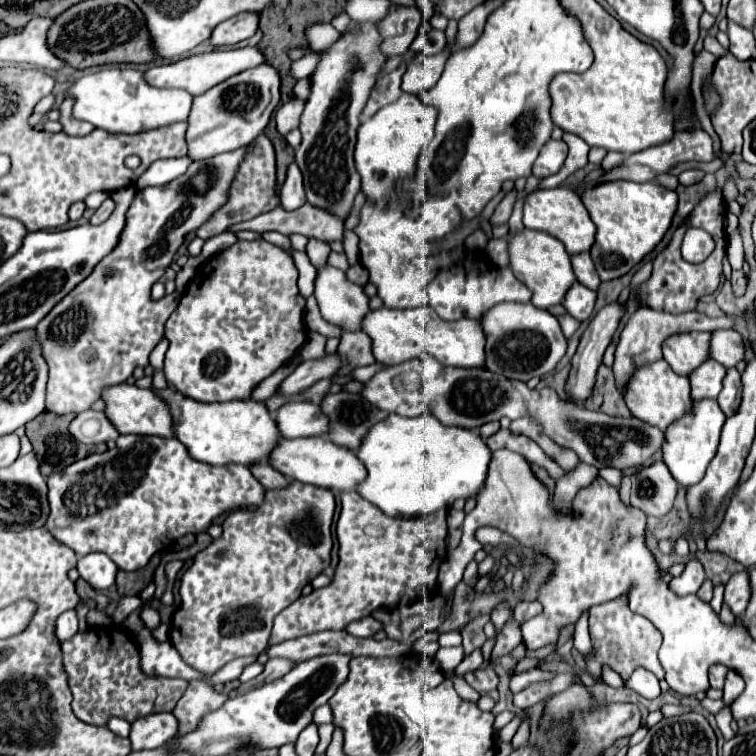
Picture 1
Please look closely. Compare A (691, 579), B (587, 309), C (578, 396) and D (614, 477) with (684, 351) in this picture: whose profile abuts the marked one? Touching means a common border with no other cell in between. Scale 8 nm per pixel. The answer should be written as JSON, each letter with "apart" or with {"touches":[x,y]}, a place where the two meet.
{"A":"apart","B":"apart","C":"apart","D":"apart"}

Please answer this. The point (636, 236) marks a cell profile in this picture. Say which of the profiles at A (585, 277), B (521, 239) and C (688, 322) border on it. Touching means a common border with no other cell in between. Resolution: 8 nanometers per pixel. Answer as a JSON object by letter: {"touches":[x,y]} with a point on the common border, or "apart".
{"A":{"touches":[595,268]},"B":"apart","C":"apart"}

